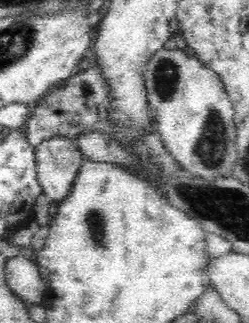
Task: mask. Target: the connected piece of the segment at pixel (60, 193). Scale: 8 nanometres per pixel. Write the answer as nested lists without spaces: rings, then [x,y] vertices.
[[[54,135],[35,147],[34,157],[41,191],[57,205],[69,191],[84,155],[74,140]]]

